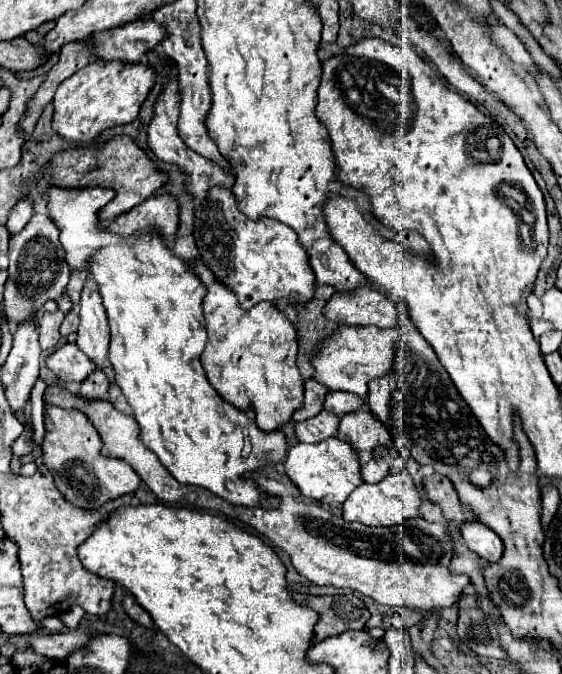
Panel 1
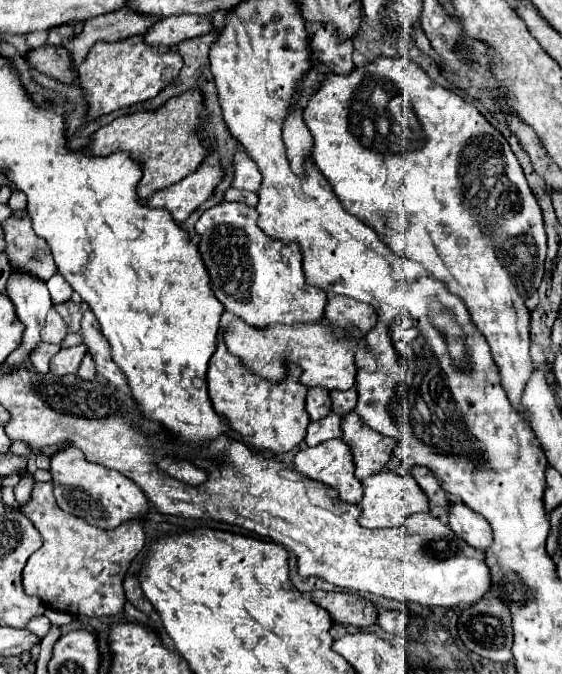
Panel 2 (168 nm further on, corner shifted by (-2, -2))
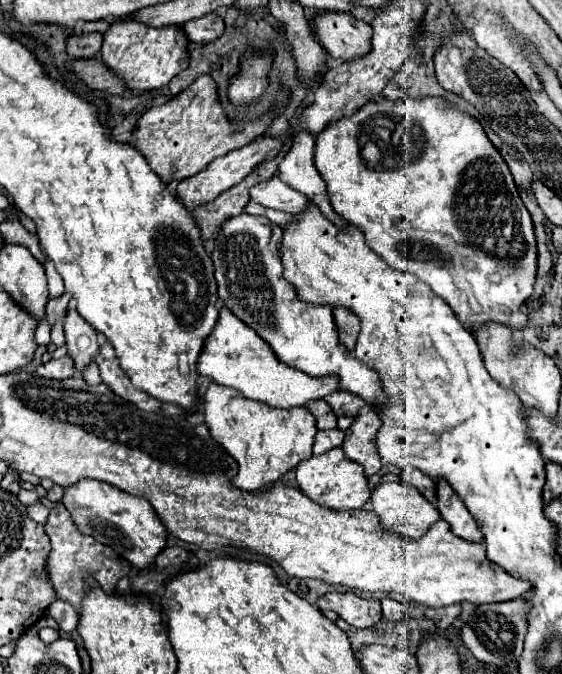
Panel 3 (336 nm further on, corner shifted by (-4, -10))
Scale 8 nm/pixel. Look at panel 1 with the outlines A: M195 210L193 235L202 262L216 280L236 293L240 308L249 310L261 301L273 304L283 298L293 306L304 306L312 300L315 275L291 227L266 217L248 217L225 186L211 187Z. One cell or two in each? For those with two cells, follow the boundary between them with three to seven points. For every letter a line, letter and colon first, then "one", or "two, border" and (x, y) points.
A: one

